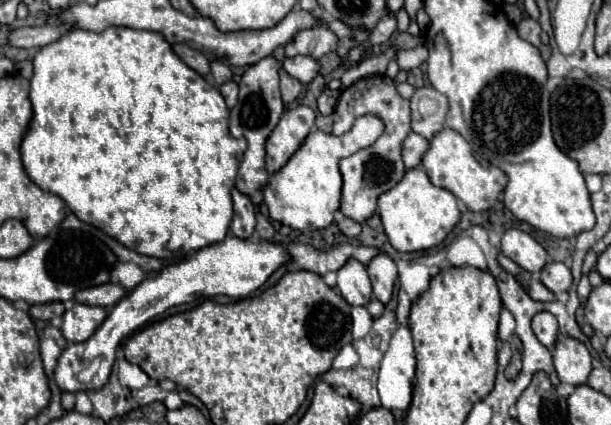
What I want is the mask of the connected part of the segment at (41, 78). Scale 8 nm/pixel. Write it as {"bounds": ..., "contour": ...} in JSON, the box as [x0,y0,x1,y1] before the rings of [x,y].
{"bounds":[22,26,244,258],"contour":[[[110,26],[102,32],[90,32],[90,30],[72,30],[64,34],[60,40],[44,46],[34,56],[34,76],[30,80],[30,102],[32,102],[32,122],[30,128],[22,140],[22,162],[26,168],[26,174],[30,180],[56,196],[60,196],[66,206],[82,220],[88,222],[100,230],[104,230],[108,236],[116,238],[124,246],[146,254],[154,258],[168,258],[168,250],[176,252],[180,248],[184,250],[200,250],[206,246],[212,246],[216,242],[222,242],[228,234],[230,222],[232,222],[232,188],[236,180],[236,172],[240,166],[240,160],[244,156],[244,140],[238,140],[230,136],[228,130],[228,118],[230,110],[224,104],[222,94],[218,88],[210,86],[198,72],[188,68],[170,48],[170,44],[164,40],[162,34],[150,32],[150,30],[132,30],[132,28],[118,28]]]}

